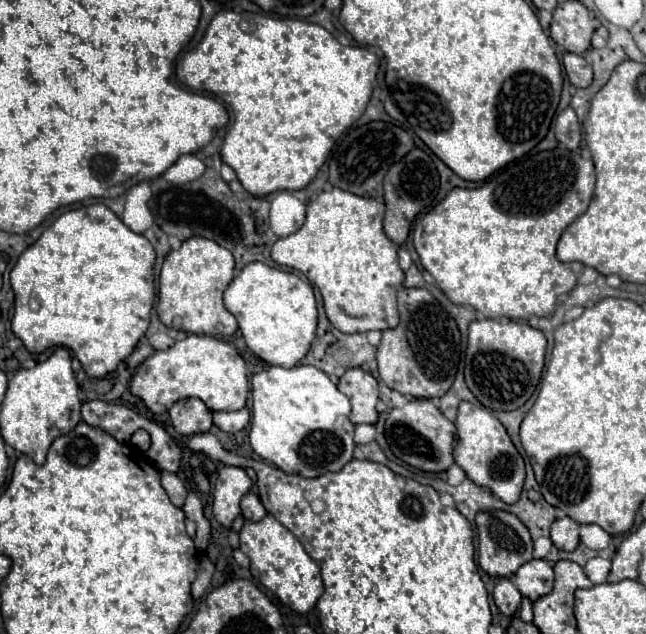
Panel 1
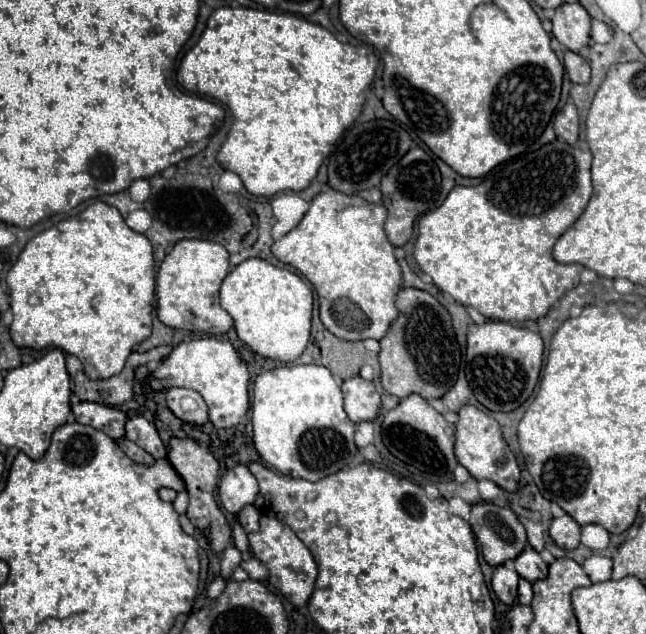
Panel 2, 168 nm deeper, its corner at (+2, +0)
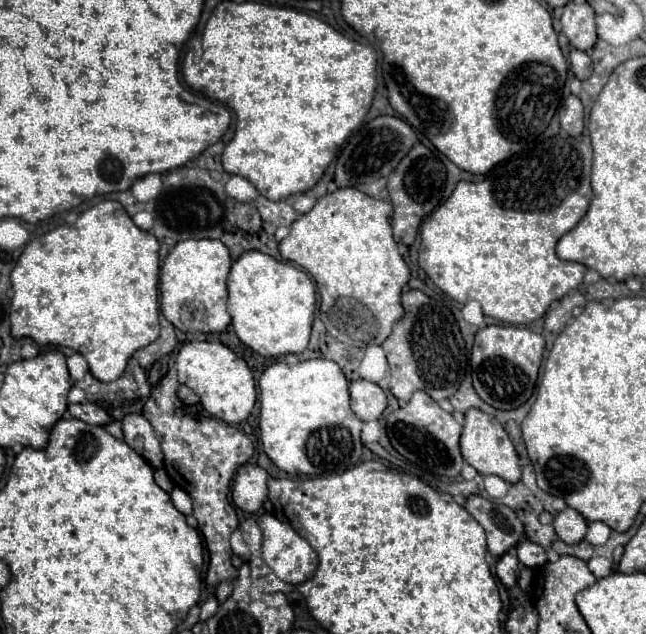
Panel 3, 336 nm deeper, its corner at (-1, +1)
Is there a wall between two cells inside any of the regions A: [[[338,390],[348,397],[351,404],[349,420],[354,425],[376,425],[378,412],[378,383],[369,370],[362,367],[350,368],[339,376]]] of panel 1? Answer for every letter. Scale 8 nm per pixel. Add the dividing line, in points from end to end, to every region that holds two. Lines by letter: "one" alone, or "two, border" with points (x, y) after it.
A: one

